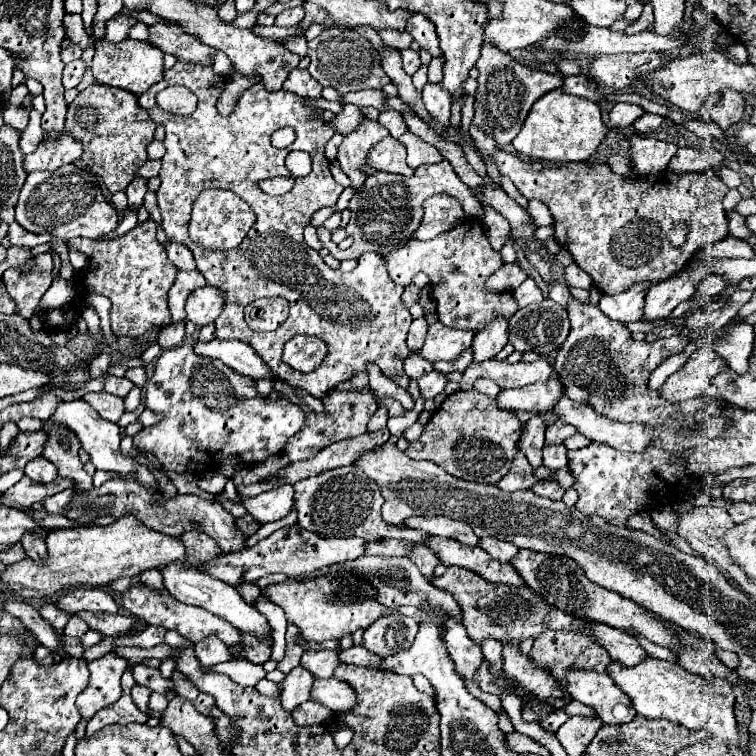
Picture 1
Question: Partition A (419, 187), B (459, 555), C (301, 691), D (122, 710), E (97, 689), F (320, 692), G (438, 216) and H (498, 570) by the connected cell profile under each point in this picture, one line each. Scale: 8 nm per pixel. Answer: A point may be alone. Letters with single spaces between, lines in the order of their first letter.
A
B H
C
D
E
F
G

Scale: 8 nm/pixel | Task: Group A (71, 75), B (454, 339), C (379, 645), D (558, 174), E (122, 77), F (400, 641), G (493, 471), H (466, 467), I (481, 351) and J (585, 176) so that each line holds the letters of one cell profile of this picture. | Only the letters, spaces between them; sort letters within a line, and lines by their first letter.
A
B
C F
D J
E
G H
I

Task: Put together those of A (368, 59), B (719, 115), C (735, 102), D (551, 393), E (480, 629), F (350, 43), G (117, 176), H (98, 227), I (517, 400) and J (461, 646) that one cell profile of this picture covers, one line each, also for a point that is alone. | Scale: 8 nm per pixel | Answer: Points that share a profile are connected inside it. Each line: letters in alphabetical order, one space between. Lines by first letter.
A F
B C
D I
E
G
H
J

